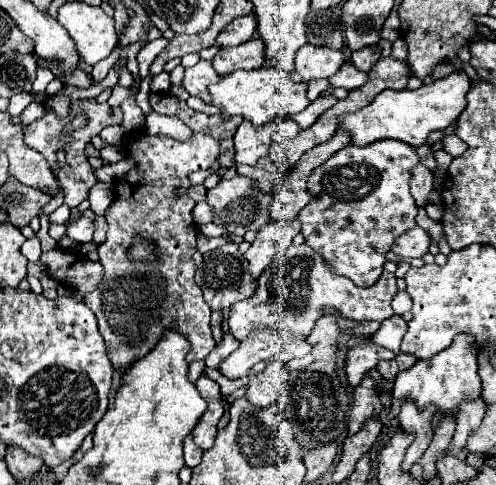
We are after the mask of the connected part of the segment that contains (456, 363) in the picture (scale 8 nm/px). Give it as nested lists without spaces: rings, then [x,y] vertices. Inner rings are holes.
[[[458,335],[452,345],[432,359],[416,361],[416,365],[408,371],[398,373],[394,381],[392,397],[402,401],[412,401],[418,409],[426,409],[428,405],[436,407],[436,415],[456,415],[464,401],[476,401],[480,397],[480,377],[478,377],[478,361],[472,351],[472,337]]]

